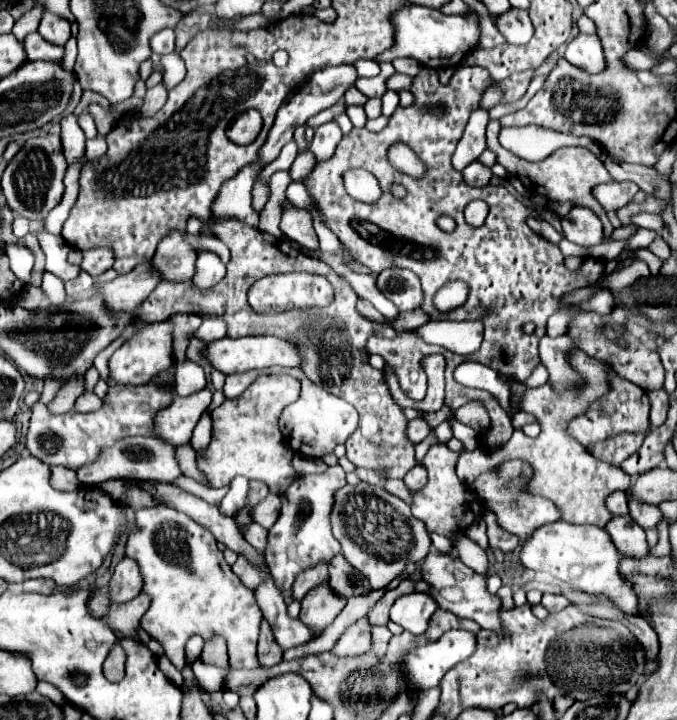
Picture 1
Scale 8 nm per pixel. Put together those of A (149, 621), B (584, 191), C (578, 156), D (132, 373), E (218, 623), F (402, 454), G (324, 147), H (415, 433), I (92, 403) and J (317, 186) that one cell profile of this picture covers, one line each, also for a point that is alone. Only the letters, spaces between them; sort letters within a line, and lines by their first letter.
A E
B C
D
F
G
H
I
J

